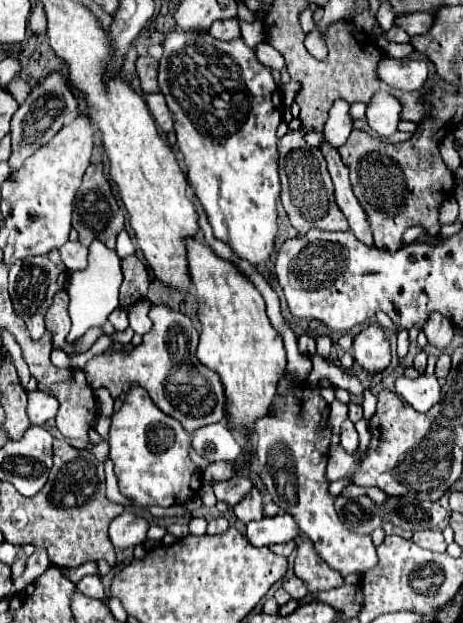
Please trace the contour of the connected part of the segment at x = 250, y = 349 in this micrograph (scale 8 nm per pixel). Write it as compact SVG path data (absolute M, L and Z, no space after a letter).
M187 240L187 256L193 288L201 302L197 310L201 322L197 360L215 370L223 382L227 428L251 440L255 422L267 416L277 396L277 386L287 364L283 338L271 326L259 290L231 262L219 258L201 240Z

